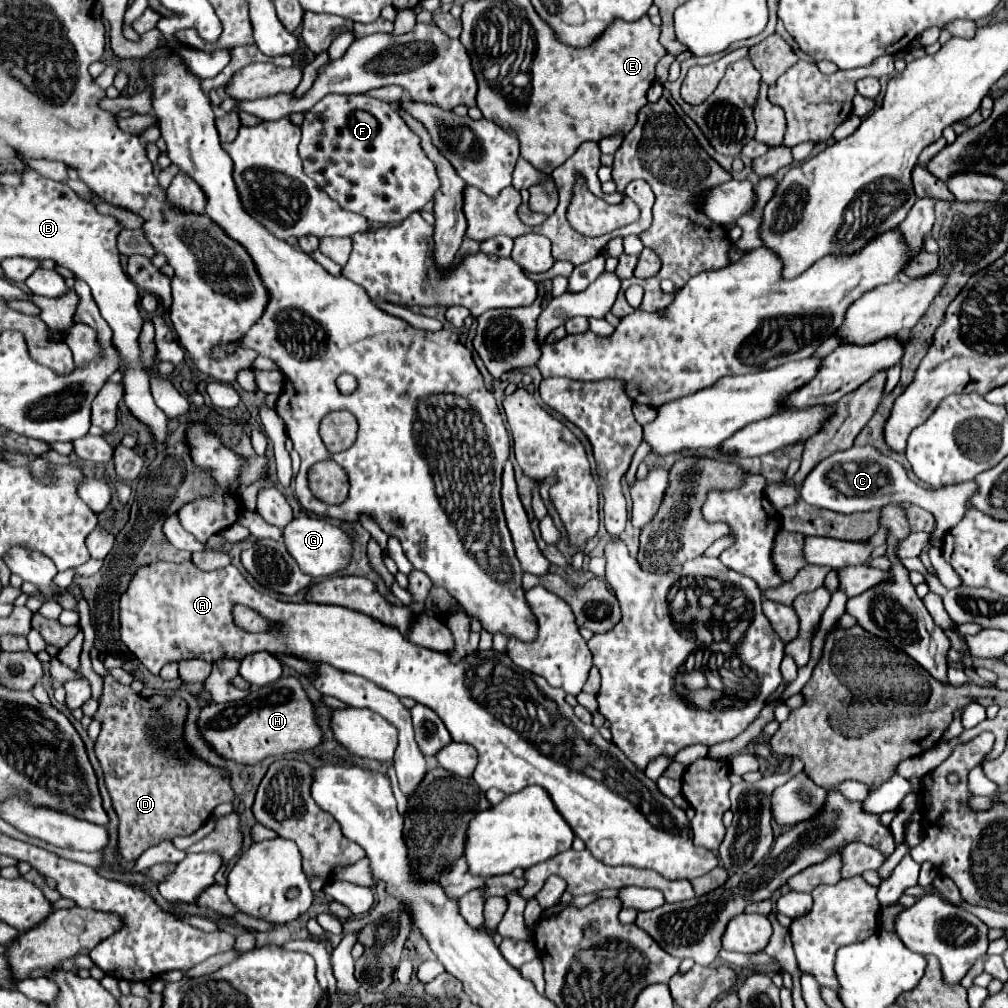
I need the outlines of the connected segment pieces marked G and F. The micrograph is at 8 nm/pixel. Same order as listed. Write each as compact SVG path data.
M301 516L301 518L293 518L285 530L285 544L289 554L297 560L299 568L309 574L311 578L323 578L323 576L331 576L343 568L349 566L351 562L351 538L349 534L339 528L333 526L329 520L325 518L317 518L317 516Z
M329 94L305 114L301 130L303 136L299 142L299 156L303 160L305 174L313 178L335 202L339 202L341 208L357 212L373 224L401 224L401 220L413 212L421 212L439 188L435 164L425 156L419 136L385 100L367 94Z

